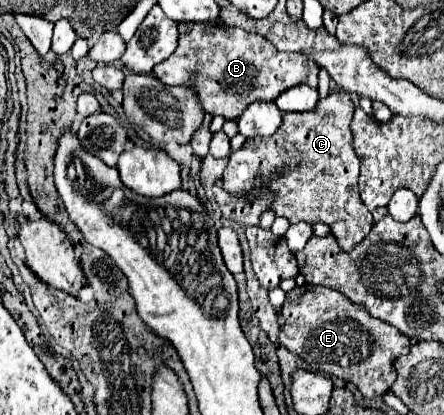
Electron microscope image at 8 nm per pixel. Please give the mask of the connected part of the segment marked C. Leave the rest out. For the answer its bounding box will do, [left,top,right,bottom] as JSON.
[222,91,374,253]

